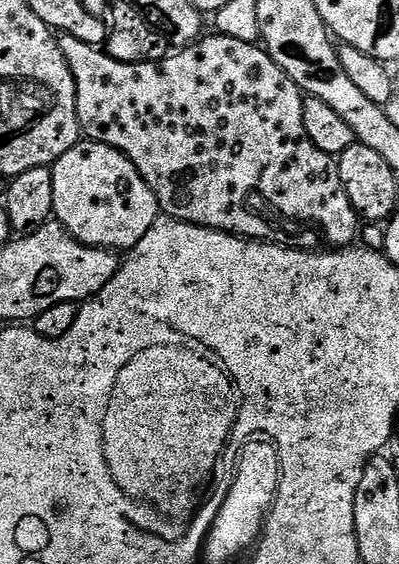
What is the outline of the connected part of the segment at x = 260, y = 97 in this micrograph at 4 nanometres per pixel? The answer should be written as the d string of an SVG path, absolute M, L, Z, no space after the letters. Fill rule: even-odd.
M62 33L57 36L60 49L70 66L72 77L76 81L76 109L78 110L78 124L82 126L82 135L87 140L103 143L121 151L132 165L144 177L144 181L152 189L156 197L161 214L171 219L179 219L192 225L210 227L214 231L226 231L230 225L234 225L234 235L240 235L251 241L265 241L278 243L282 247L297 247L299 249L318 249L325 245L330 249L349 247L359 238L360 217L355 213L353 205L348 201L348 193L344 193L344 185L340 181L338 164L335 156L324 153L312 145L312 137L308 137L308 129L304 129L304 105L302 104L304 92L272 61L272 57L258 43L240 41L235 37L221 35L219 33L203 34L198 42L191 43L183 51L167 55L165 59L131 63L125 58L113 59L103 48L93 47L76 37ZM250 187L264 189L266 199L270 201L272 209L276 211L276 223L270 225L270 229L262 229L260 233L260 221L254 217L242 213L240 203L242 197L248 193Z

